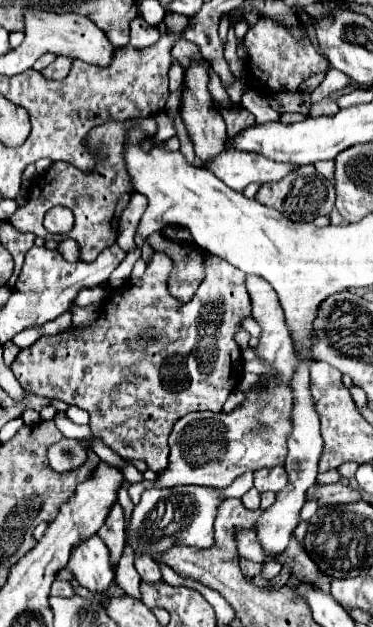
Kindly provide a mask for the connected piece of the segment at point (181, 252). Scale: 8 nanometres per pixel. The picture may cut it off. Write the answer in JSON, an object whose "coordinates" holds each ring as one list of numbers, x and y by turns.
{"coordinates":[[155,233,147,239,155,251,167,253,175,261,175,269,169,277,169,293,179,301,189,301,195,295,199,283,205,279,207,253,195,243,175,243,165,239,163,233]]}

